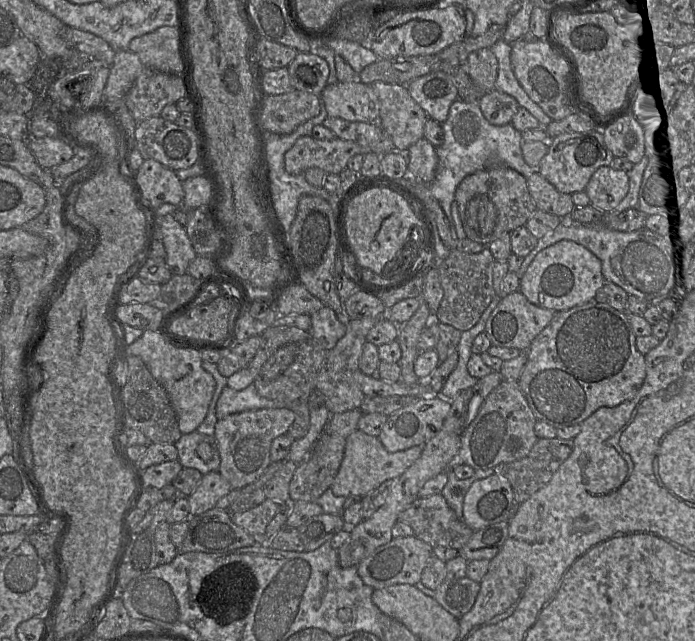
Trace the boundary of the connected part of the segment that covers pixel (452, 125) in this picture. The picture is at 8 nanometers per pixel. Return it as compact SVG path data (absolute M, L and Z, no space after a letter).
M456 100L449 109L448 118L440 123L444 132L444 142L436 147L438 165L434 180L428 185L433 197L439 201L443 210L453 220L460 240L466 235L464 222L459 216L454 201L455 192L461 181L468 175L480 170L494 167L508 167L528 178L535 171L524 160L521 150L522 135L511 124L496 126L491 124L482 114L478 102Z

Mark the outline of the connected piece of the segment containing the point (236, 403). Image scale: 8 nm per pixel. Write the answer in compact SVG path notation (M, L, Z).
M254 383L243 390L226 386L217 401L216 415L218 419L223 419L231 414L266 408L286 408L286 403L260 396Z

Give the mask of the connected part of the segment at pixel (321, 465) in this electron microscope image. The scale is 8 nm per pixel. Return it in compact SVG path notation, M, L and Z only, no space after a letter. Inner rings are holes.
M360 409L331 414L323 433L293 474L289 486L291 502L316 502L317 498L330 489L343 460L346 440L350 434L358 429L358 421L362 415L363 413Z

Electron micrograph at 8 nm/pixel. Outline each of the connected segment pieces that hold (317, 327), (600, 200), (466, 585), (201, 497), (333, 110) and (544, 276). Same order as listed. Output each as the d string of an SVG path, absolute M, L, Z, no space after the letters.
M326 305L311 314L310 318L309 332L318 346L324 350L334 348L346 333L347 324L342 322L336 313Z
M609 166L597 169L584 190L590 198L590 205L604 213L613 212L628 191L628 173Z
M468 577L444 580L439 587L434 590L434 599L447 612L456 619L460 619L469 612L477 598L480 584Z
M218 472L203 475L195 492L187 497L191 516L198 516L215 508L217 502L231 490L229 482Z
M331 83L323 89L320 99L329 118L378 124L379 100L373 88L368 84Z
M562 240L535 256L520 277L519 292L538 307L559 312L592 301L605 283L601 261L584 246Z

